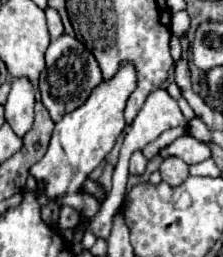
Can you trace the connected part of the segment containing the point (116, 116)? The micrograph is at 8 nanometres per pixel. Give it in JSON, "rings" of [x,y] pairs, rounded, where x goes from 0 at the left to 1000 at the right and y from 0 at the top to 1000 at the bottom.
{"rings":[[[561,241],[543,249],[516,304],[498,304],[489,319],[453,319],[372,412],[291,444],[283,467],[247,482],[202,607],[130,661],[130,677],[193,716],[193,755],[220,778],[283,770],[354,739],[390,700],[390,685],[462,630],[480,591],[507,576],[516,545],[561,506],[552,420],[596,342],[605,342],[605,265]]]}

